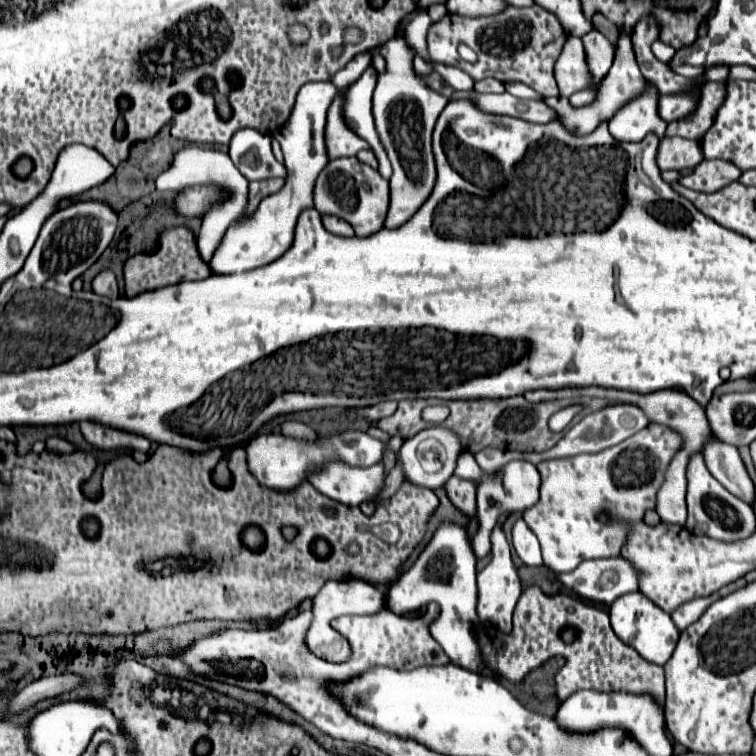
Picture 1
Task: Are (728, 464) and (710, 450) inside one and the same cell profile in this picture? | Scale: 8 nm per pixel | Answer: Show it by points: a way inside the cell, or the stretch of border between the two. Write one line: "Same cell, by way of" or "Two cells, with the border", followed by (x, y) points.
Same cell, by way of (728, 452)

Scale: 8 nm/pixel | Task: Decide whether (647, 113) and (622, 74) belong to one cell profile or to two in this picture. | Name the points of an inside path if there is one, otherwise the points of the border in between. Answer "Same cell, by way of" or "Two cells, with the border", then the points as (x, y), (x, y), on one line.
Two cells, with the border (608, 123), (618, 110), (621, 110), (631, 100), (641, 96), (647, 90), (649, 82)

